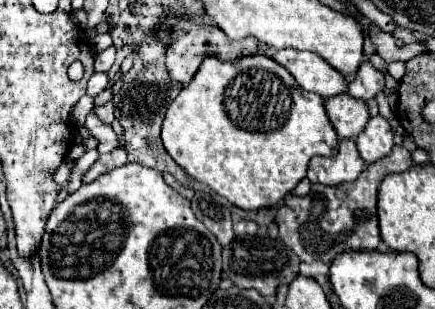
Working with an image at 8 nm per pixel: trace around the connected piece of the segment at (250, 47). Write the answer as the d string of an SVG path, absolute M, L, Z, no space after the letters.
M180 19L180 25L176 25L176 29L172 29L172 35L174 35L174 39L168 45L166 65L168 65L170 77L174 81L180 81L182 85L188 85L192 81L194 73L198 71L200 63L206 57L218 57L220 61L236 61L258 49L258 41L254 37L246 37L242 41L232 41L226 37L226 33L222 29L216 29L216 25L198 25L192 19Z

